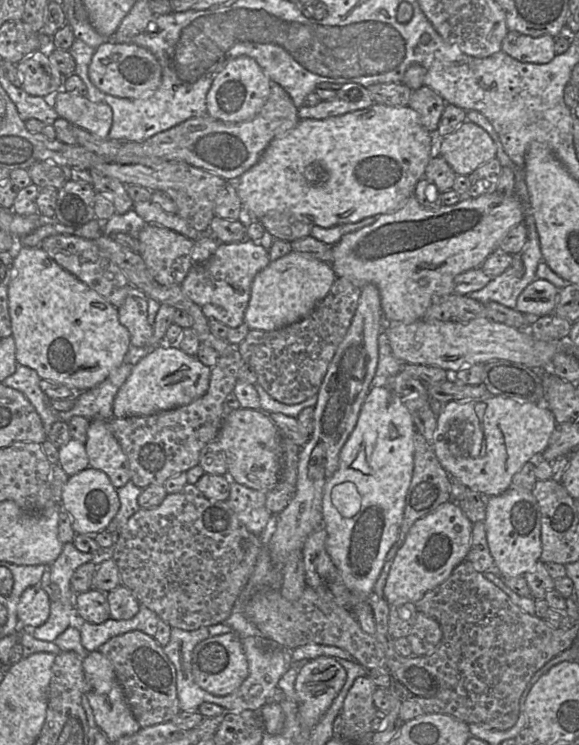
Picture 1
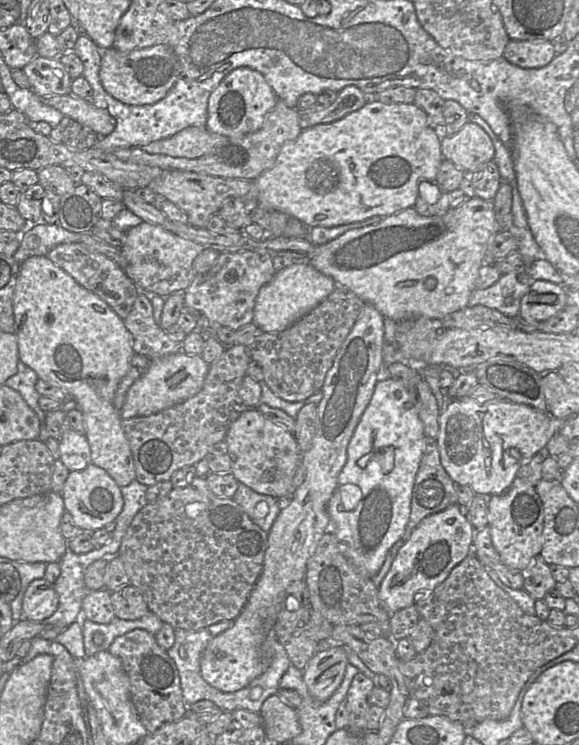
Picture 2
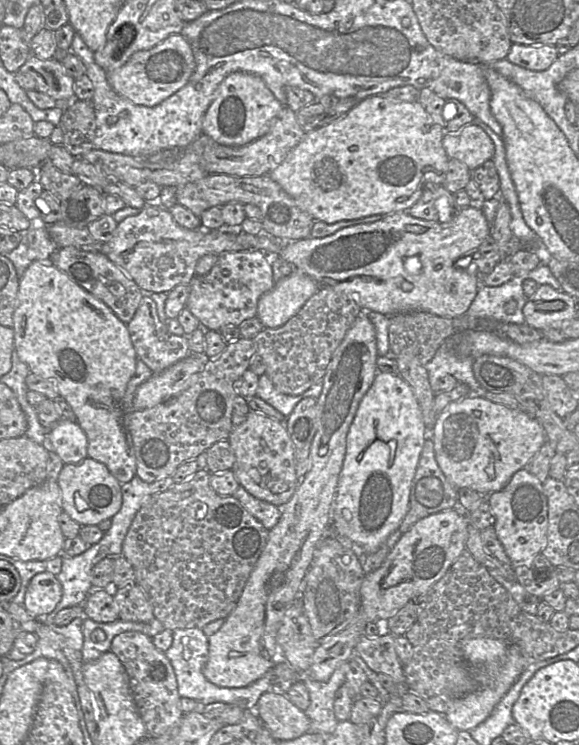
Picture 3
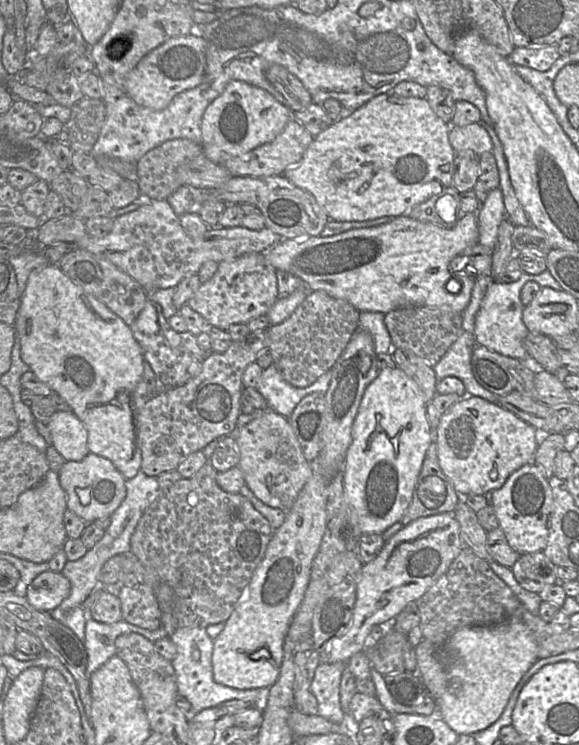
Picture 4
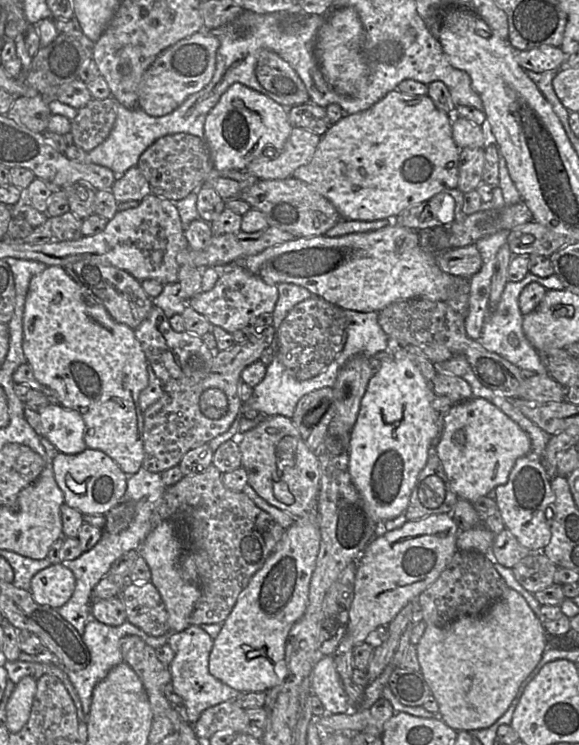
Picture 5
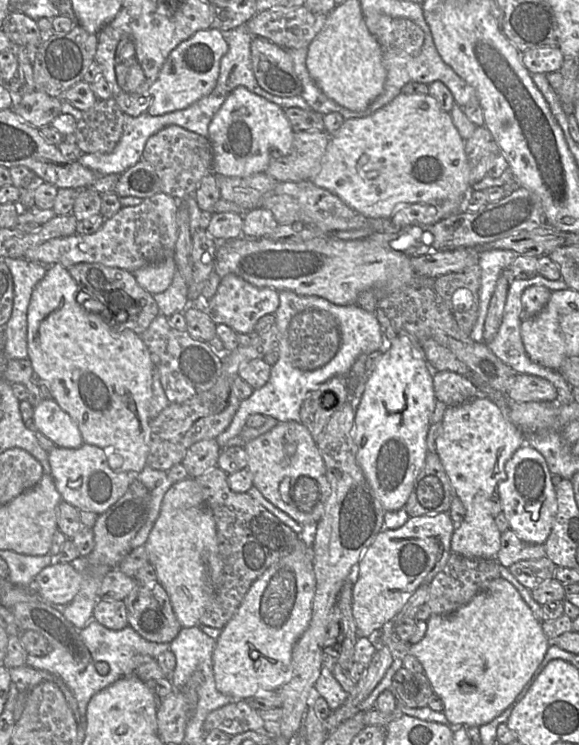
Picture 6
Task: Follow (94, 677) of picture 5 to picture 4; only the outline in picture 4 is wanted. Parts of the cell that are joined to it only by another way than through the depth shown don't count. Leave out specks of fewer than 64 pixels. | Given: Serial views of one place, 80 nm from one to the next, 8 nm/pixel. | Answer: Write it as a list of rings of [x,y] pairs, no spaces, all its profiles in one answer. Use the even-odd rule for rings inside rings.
[[[94,619],[87,620],[85,625],[85,649],[88,655],[86,675],[89,678],[111,657],[116,655],[115,639],[125,633],[138,633],[152,643],[169,636],[160,626],[157,630],[150,631],[130,624],[123,619],[116,623],[101,623]]]

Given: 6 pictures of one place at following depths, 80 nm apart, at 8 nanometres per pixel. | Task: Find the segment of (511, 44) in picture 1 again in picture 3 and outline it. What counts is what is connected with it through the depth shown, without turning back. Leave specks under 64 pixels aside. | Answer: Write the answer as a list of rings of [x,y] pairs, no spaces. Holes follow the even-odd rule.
[[[512,44],[507,60],[528,70],[544,71],[559,57],[555,45]]]

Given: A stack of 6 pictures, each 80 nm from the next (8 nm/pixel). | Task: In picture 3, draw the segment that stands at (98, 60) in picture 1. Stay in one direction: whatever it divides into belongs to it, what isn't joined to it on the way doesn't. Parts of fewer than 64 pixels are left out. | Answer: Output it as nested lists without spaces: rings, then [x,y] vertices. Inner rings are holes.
[[[173,34],[150,49],[135,52],[125,64],[106,73],[119,95],[135,104],[155,106],[186,85],[195,67],[189,42],[181,34]]]

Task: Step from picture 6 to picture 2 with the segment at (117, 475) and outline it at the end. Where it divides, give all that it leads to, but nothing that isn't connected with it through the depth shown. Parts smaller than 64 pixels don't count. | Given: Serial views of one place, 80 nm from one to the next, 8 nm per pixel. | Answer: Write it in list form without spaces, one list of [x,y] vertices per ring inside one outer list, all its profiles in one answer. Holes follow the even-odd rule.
[[[90,463],[80,471],[70,471],[62,490],[65,511],[70,513],[74,523],[83,532],[104,528],[116,520],[123,509],[124,501],[121,487],[102,468]]]

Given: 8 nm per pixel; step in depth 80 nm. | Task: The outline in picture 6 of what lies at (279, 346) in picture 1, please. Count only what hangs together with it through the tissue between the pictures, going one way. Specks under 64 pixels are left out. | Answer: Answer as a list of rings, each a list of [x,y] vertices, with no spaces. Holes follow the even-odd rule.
[[[308,309],[294,315],[288,325],[290,359],[298,369],[311,371],[329,362],[340,345],[340,331],[337,320],[328,312]]]

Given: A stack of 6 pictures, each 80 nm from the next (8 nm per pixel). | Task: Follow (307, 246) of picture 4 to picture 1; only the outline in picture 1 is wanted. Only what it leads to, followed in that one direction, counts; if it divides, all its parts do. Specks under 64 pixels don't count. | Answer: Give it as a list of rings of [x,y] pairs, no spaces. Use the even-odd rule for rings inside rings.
[[[494,192],[492,194],[481,195],[477,198],[468,198],[451,206],[442,205],[438,209],[429,209],[428,207],[424,207],[419,203],[415,195],[411,195],[394,211],[380,215],[378,220],[373,224],[345,234],[337,244],[332,246],[333,259],[330,265],[337,277],[346,278],[359,287],[362,287],[365,284],[374,284],[379,290],[383,316],[388,323],[412,323],[414,321],[424,319],[426,310],[434,301],[438,301],[440,297],[453,294],[455,288],[454,278],[463,272],[479,268],[486,258],[498,248],[502,238],[513,227],[522,223],[523,220],[524,215],[522,205],[516,195],[503,196],[498,192]]]

